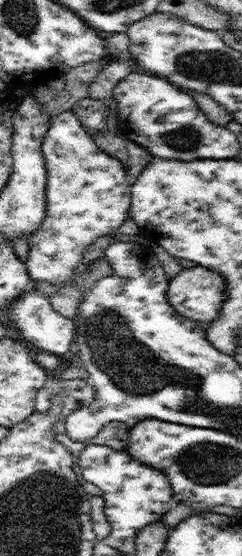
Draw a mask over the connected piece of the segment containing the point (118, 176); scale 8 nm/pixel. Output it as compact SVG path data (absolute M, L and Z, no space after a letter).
M67 110L50 117L51 125L42 141L42 152L46 161L47 209L42 224L29 239L29 255L26 260L28 274L32 282L42 281L50 284L66 284L82 264L82 254L99 236L114 233L129 217L131 207L131 186L127 170L118 157L104 152L93 139L78 115Z

